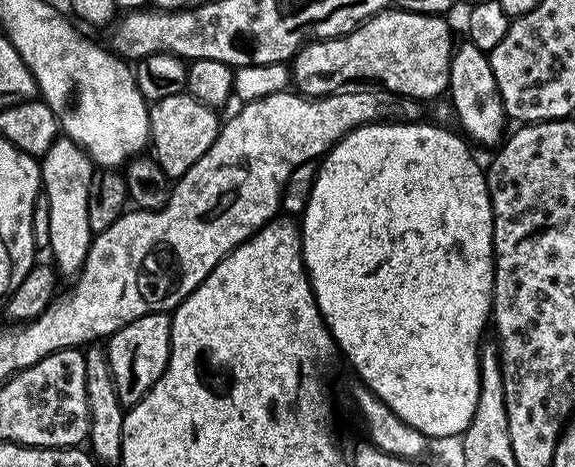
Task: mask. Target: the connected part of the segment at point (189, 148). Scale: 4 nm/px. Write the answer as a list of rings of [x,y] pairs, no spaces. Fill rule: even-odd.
[[[187,93],[174,97],[162,97],[155,100],[148,109],[148,133],[150,151],[156,163],[164,170],[169,180],[175,181],[186,172],[214,145],[222,126],[213,108],[207,107],[202,101]]]

